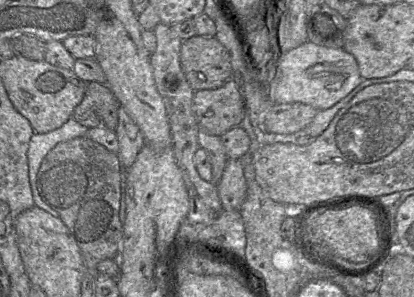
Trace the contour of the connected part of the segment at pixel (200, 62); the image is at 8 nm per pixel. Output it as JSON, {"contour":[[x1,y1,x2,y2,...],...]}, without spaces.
{"contour":[[195,35,182,41,180,63,193,91,217,89,232,77,229,54,215,37]]}

